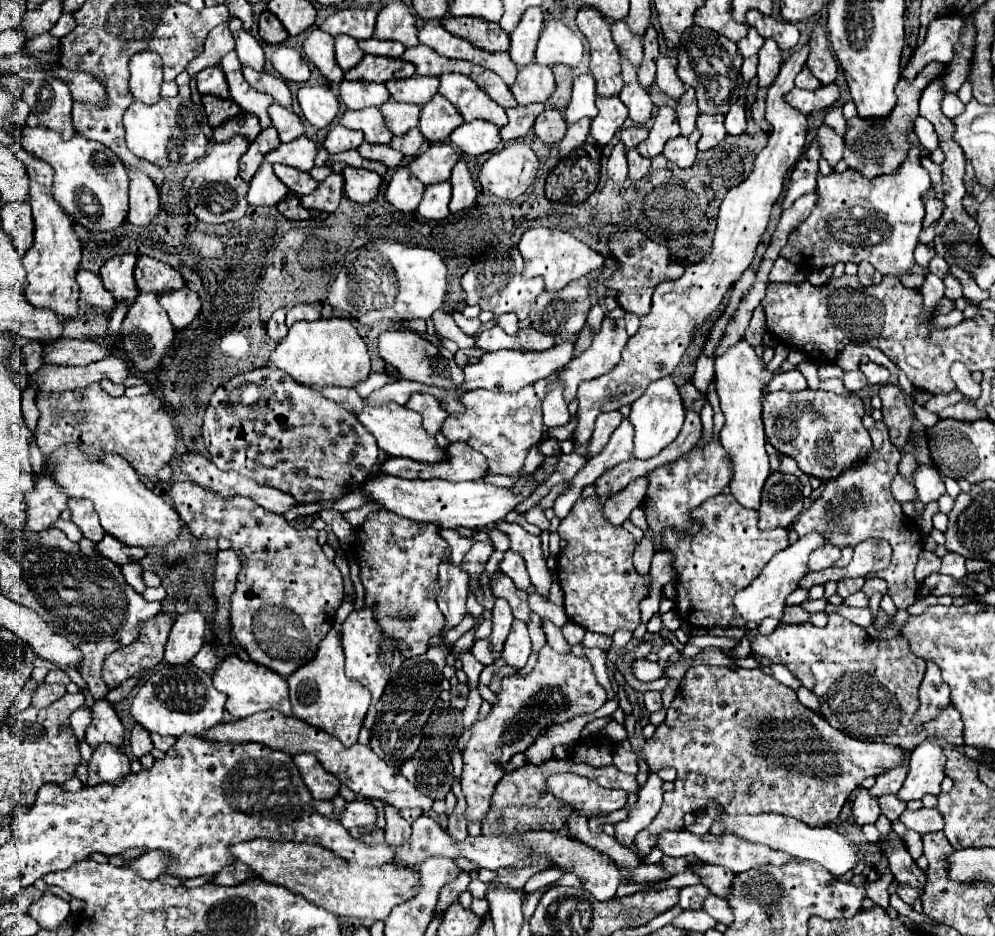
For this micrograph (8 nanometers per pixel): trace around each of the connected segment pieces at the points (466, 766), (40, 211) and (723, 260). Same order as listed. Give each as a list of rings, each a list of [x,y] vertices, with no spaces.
[[[551,646],[539,650],[539,660],[533,672],[519,676],[511,674],[501,680],[497,704],[487,718],[477,720],[471,728],[471,738],[463,748],[461,788],[467,800],[465,818],[481,822],[489,812],[489,798],[495,784],[503,778],[503,766],[517,752],[525,752],[545,728],[567,722],[581,714],[591,714],[607,702],[605,688],[597,682],[593,666],[587,658],[559,654]]]
[[[21,144],[11,146],[13,154],[25,164],[31,180],[31,192],[29,192],[29,204],[33,208],[33,220],[35,220],[35,242],[29,248],[29,252],[23,256],[23,266],[27,272],[25,278],[25,298],[39,308],[49,308],[55,314],[63,318],[77,316],[77,300],[79,300],[79,286],[75,282],[75,274],[79,270],[81,262],[81,240],[73,228],[73,220],[57,202],[53,200],[53,168],[35,158],[33,154],[25,152]]]
[[[803,46],[801,50],[793,52],[785,64],[781,66],[781,72],[777,80],[769,86],[767,92],[767,110],[765,118],[771,124],[769,142],[767,146],[757,154],[753,172],[745,182],[741,182],[737,188],[731,188],[727,196],[721,202],[719,208],[719,220],[715,230],[715,244],[713,252],[703,258],[701,262],[689,266],[685,274],[675,282],[663,282],[653,292],[653,306],[647,316],[641,318],[641,328],[635,336],[631,336],[621,352],[621,362],[605,376],[581,382],[579,386],[579,424],[573,432],[573,440],[587,442],[593,432],[595,418],[601,412],[619,410],[621,406],[629,406],[633,400],[637,400],[645,390],[647,384],[653,380],[659,380],[663,376],[669,376],[677,364],[681,362],[687,346],[691,344],[697,330],[703,326],[703,322],[721,306],[725,294],[741,278],[741,274],[749,268],[753,260],[753,252],[757,248],[757,242],[761,234],[767,228],[767,220],[771,214],[773,204],[777,202],[785,176],[789,168],[801,158],[805,136],[807,136],[807,118],[793,106],[789,106],[783,100],[783,94],[793,88],[793,80],[797,72],[805,66],[809,48]]]

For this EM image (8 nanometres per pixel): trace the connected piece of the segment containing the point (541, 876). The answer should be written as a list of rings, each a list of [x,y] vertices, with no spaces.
[[[557,868],[537,872],[532,875],[525,884],[525,891],[527,893],[532,893],[544,885],[554,883],[562,876],[563,872],[561,872],[561,870],[557,870]]]

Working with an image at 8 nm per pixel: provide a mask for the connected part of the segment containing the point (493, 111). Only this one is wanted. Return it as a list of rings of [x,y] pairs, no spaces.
[[[443,74],[439,94],[445,96],[459,110],[465,122],[481,118],[497,124],[499,128],[507,124],[505,110],[463,74]]]

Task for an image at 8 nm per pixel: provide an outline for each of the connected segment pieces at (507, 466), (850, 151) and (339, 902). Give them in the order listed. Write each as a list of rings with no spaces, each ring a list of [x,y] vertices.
[[[525,386],[517,394],[471,390],[461,396],[465,412],[449,414],[443,422],[443,436],[447,440],[465,440],[473,450],[487,458],[489,474],[503,474],[509,478],[519,478],[527,450],[543,436],[541,400],[537,398],[533,386]]]
[[[929,62],[915,80],[905,80],[901,78],[895,86],[895,94],[897,94],[897,104],[891,110],[889,116],[885,118],[861,118],[855,116],[851,120],[847,120],[847,132],[845,132],[845,154],[843,160],[847,162],[847,166],[851,170],[861,172],[861,176],[865,178],[875,178],[875,176],[883,176],[883,174],[895,174],[895,170],[907,160],[907,154],[911,148],[917,148],[921,158],[927,156],[929,152],[921,146],[921,142],[917,142],[917,134],[913,132],[913,122],[919,116],[919,98],[921,98],[921,90],[925,90],[925,86],[929,84],[929,80],[937,78],[943,74],[943,64],[939,62]]]
[[[255,838],[249,842],[239,842],[229,846],[235,860],[247,864],[257,878],[285,886],[295,894],[301,894],[311,904],[329,910],[341,918],[369,918],[385,920],[391,908],[405,902],[419,890],[419,872],[409,868],[397,870],[393,864],[385,866],[357,866],[337,858],[331,850],[317,844],[293,842],[293,840],[267,840]]]

